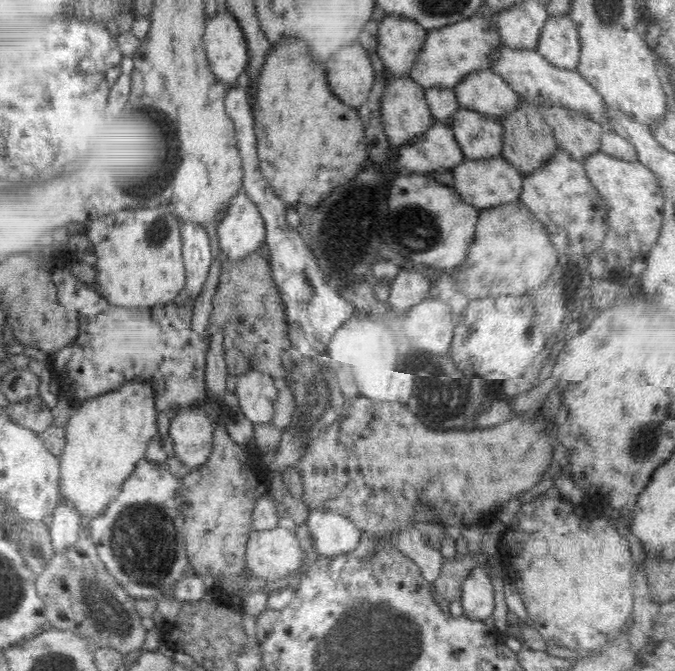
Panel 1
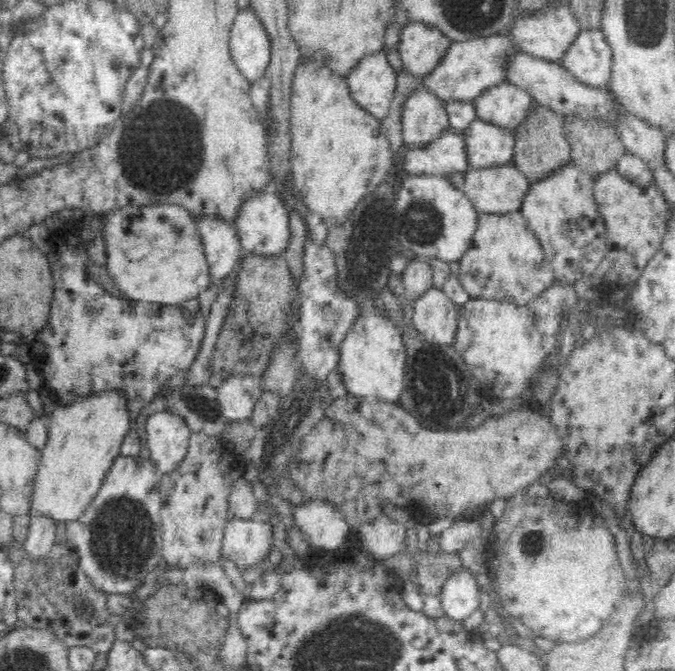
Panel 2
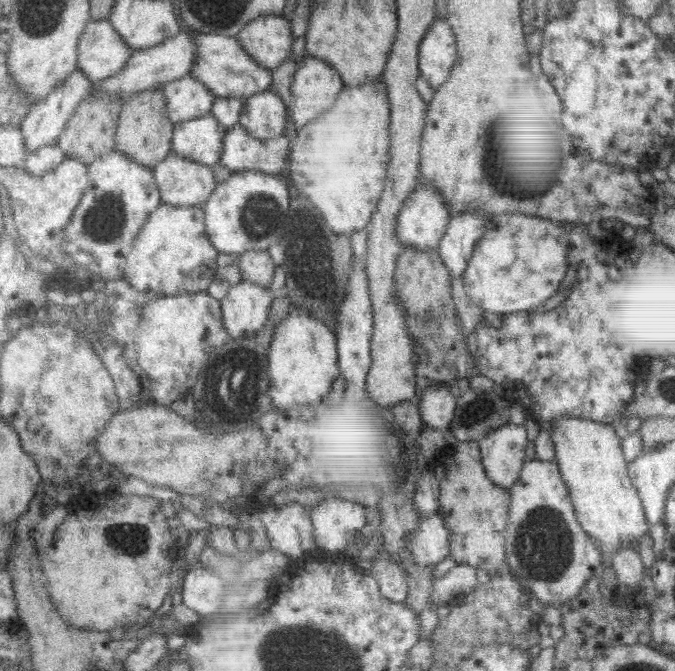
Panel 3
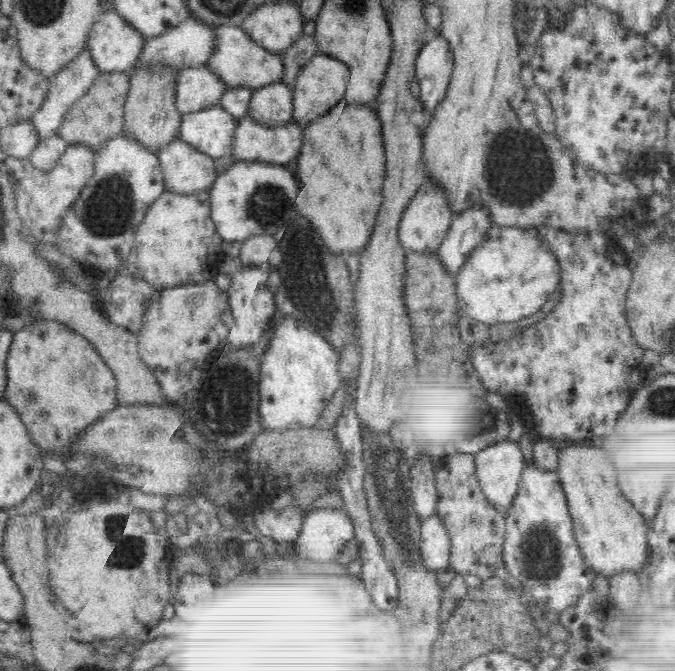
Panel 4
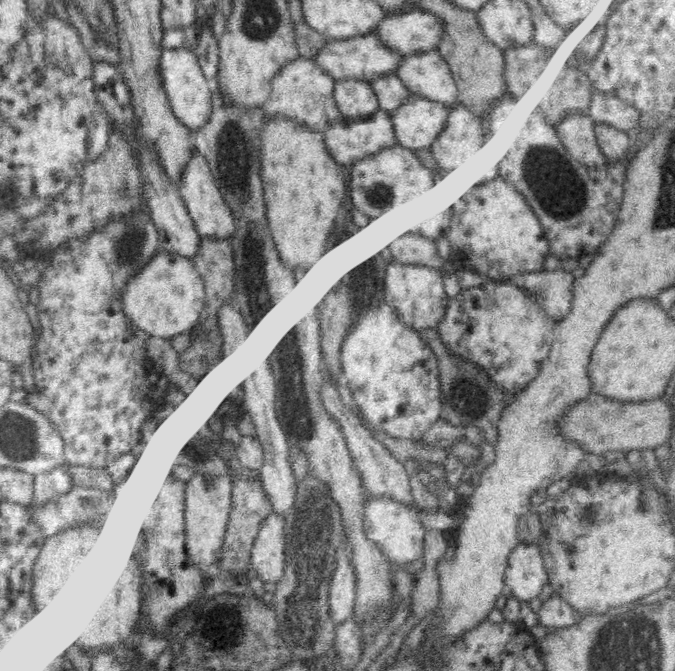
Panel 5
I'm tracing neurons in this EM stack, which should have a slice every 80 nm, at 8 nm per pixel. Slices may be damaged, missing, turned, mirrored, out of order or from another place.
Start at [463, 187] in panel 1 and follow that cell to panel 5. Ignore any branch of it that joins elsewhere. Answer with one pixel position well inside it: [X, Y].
[460, 147]

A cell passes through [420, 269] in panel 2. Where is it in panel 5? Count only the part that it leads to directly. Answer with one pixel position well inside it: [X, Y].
[407, 249]

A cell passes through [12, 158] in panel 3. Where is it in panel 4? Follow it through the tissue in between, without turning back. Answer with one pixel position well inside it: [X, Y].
[18, 140]

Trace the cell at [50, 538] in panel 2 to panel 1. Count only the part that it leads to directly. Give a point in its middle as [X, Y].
[64, 531]

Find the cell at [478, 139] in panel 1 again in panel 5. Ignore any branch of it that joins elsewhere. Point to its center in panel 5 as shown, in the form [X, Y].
[420, 121]

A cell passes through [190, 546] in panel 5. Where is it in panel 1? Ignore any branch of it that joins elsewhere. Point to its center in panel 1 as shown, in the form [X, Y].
[192, 432]

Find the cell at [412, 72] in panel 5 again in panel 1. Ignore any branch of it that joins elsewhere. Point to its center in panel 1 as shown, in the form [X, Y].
[490, 94]

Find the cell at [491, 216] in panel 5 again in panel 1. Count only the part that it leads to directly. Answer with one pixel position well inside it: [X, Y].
[511, 254]

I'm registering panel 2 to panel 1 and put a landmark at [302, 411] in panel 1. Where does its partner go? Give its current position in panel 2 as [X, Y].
[286, 404]

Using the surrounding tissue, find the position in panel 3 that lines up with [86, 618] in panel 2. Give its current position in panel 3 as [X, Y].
[577, 627]

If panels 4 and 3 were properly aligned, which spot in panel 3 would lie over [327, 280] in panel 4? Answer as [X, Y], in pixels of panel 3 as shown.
[331, 270]

